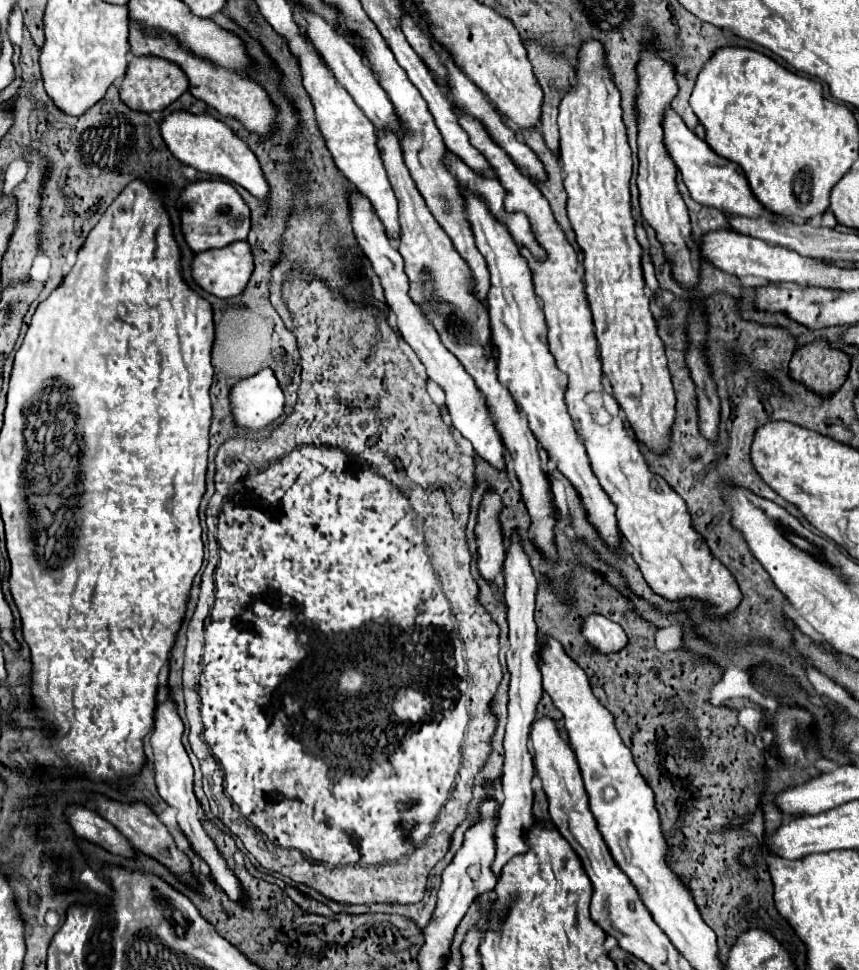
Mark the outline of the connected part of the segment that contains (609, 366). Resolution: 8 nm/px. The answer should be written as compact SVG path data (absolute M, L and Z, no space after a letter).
M583 40L577 52L575 84L569 86L559 104L559 132L561 132L561 164L563 182L567 190L567 212L577 234L577 244L583 250L585 286L593 312L595 336L601 350L603 374L609 378L613 396L619 402L625 422L635 432L637 440L645 442L653 452L665 452L667 434L675 420L675 394L667 368L663 342L657 336L657 324L651 314L651 300L645 296L645 282L641 272L641 246L635 238L635 220L631 216L629 180L631 180L631 148L627 144L627 130L623 124L621 92L613 82L607 66L607 54L599 40Z

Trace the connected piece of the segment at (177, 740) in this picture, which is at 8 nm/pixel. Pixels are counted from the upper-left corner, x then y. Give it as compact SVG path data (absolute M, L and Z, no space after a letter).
M167 686L167 696L165 700L157 698L157 708L155 708L155 728L153 728L153 736L151 736L151 746L153 746L153 764L155 764L155 782L157 782L157 790L159 796L177 810L177 822L181 832L187 836L187 840L191 842L191 848L205 860L205 864L209 866L211 878L229 894L231 900L241 900L243 892L239 888L239 880L235 878L233 870L227 866L227 862L221 858L221 854L217 852L213 840L207 836L207 832L201 826L199 820L199 810L197 810L197 798L193 794L193 766L189 762L187 750L181 742L185 732L185 724L181 722L179 714L177 714L177 702L173 700L173 694Z

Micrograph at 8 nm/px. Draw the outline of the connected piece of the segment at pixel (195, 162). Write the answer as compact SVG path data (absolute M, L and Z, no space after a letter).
M175 110L159 120L159 128L161 128L161 136L163 136L167 148L183 164L197 168L199 172L223 176L223 178L231 180L233 184L243 186L247 192L251 192L261 202L269 200L271 188L267 184L267 178L261 170L257 156L221 120L217 120L209 114L193 114L189 110Z

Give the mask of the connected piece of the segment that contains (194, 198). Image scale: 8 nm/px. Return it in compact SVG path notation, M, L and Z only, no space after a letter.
M195 180L189 184L183 194L181 202L185 204L181 214L183 234L193 252L203 252L211 248L223 248L231 242L245 240L251 228L249 220L249 206L241 198L241 194L225 180Z

